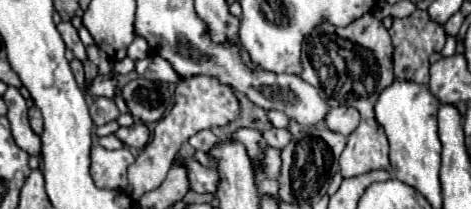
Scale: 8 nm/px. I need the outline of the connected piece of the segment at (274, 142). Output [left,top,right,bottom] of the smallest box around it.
[263,128,291,150]

